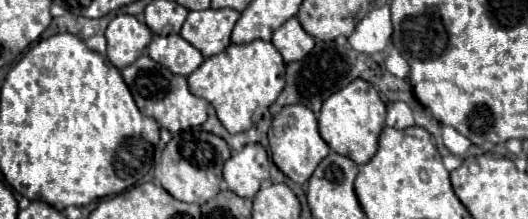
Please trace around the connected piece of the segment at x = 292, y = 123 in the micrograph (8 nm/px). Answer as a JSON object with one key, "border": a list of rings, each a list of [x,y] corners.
{"border":[[[300,105],[284,107],[274,117],[274,121],[268,129],[268,141],[270,141],[270,153],[272,153],[274,165],[294,183],[306,183],[310,179],[312,171],[316,169],[316,165],[330,153],[328,145],[324,143],[324,139],[318,133],[318,121],[316,121],[314,113],[308,107],[300,107]]]}

